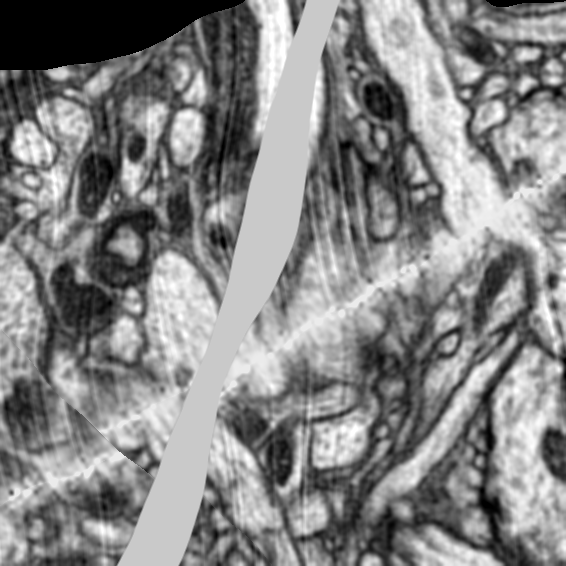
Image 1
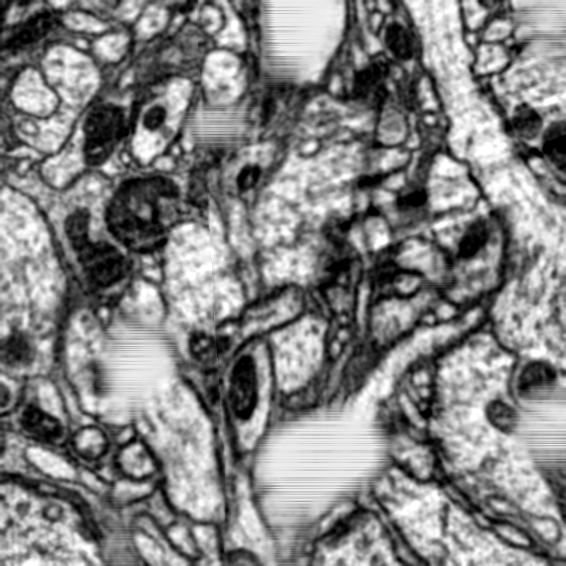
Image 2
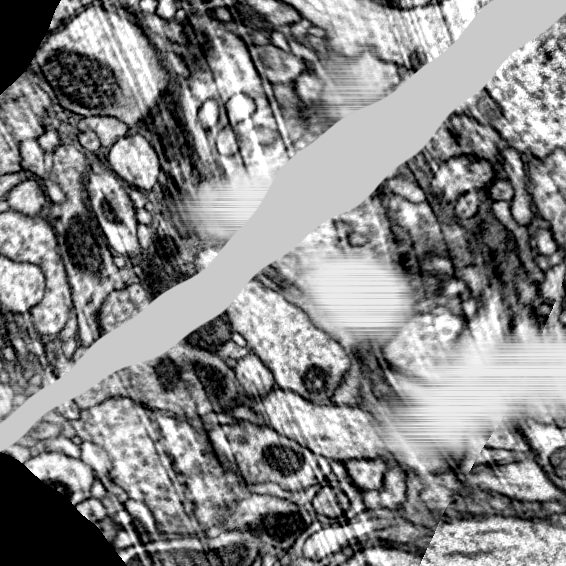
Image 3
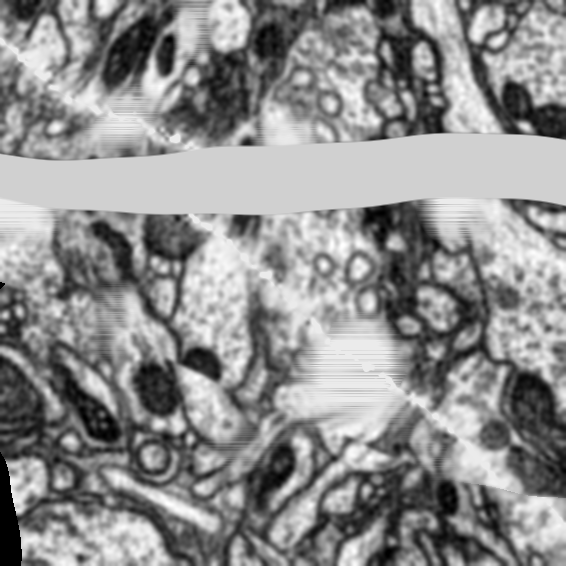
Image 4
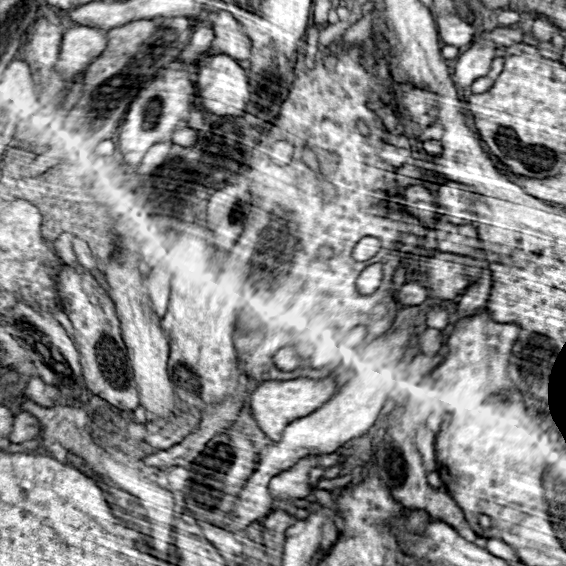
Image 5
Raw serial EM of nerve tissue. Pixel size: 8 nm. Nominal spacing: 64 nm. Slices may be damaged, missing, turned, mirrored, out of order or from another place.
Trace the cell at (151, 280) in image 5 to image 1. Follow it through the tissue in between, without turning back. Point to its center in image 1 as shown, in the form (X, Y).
(120, 340)

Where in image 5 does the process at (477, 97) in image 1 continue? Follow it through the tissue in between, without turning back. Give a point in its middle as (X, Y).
(505, 38)

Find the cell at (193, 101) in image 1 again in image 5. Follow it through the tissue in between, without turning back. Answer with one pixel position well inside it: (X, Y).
(231, 37)

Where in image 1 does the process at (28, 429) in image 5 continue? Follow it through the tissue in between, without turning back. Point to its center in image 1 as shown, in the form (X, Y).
(35, 530)

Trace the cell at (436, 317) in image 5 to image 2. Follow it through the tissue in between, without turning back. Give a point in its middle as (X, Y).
(444, 310)

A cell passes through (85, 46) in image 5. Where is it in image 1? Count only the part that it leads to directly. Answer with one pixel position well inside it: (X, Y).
(103, 81)

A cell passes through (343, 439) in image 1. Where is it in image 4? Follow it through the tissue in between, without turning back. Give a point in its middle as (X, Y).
(296, 404)

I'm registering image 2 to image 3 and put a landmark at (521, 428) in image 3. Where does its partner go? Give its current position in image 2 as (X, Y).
(243, 509)

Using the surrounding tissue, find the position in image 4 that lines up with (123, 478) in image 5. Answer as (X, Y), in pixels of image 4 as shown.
(178, 507)

